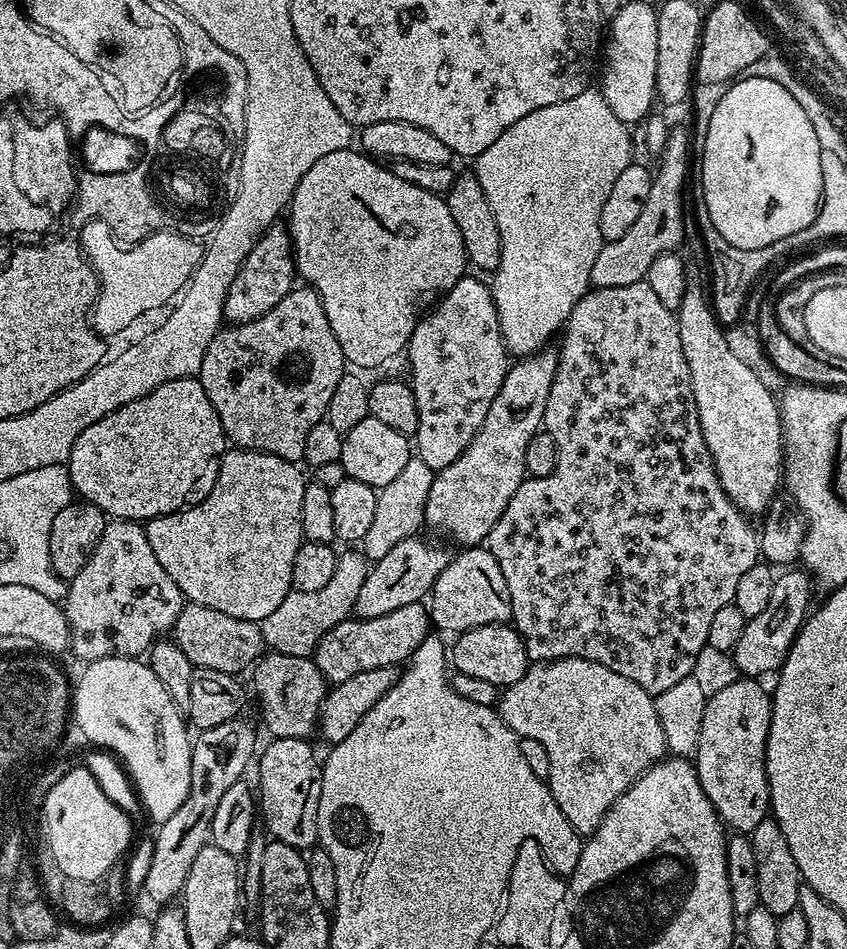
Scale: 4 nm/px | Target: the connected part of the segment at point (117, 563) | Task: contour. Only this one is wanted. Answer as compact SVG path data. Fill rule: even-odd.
M109 519L82 570L73 580L67 581L62 607L68 623L68 647L71 655L83 662L101 660L107 656L140 658L165 634L176 627L178 614L185 606L182 590L162 570L154 550L150 550L148 533L137 521Z

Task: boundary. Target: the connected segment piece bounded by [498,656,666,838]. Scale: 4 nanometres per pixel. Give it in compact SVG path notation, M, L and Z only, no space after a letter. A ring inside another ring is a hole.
M571 656L561 660L536 662L528 667L518 682L509 684L498 696L498 715L517 736L535 738L550 754L552 775L546 783L558 810L581 838L592 835L616 799L652 765L665 759L666 745L662 722L652 693L642 690L638 682L614 674L610 666Z

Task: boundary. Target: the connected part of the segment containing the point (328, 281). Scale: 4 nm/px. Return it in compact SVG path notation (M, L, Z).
M351 147L333 148L330 154L317 156L314 163L309 164L306 171L300 173L298 186L292 189L290 197L290 204L292 203L290 235L299 279L307 282L320 295L320 301L326 310L326 318L330 322L330 328L334 330L334 338L338 338L338 346L342 346L345 361L353 369L364 370L360 368L376 368L379 364L394 359L399 352L401 355L407 349L408 339L416 328L417 320L466 275L469 262L462 234L454 222L454 214L450 214L447 199L443 195L424 190L422 186L414 186L414 182L402 182L402 178L398 178L398 174L391 167L377 162L363 151L352 151Z

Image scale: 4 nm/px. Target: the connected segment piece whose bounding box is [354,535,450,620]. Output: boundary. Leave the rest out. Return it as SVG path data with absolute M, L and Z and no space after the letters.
M419 535L406 537L405 540L398 542L392 550L387 551L380 561L369 567L365 581L358 593L354 611L359 619L382 618L382 614L390 614L390 610L398 610L402 606L421 603L431 593L438 574L442 574L442 570L446 570L450 552L448 553L440 544L431 544L428 540L420 539Z

